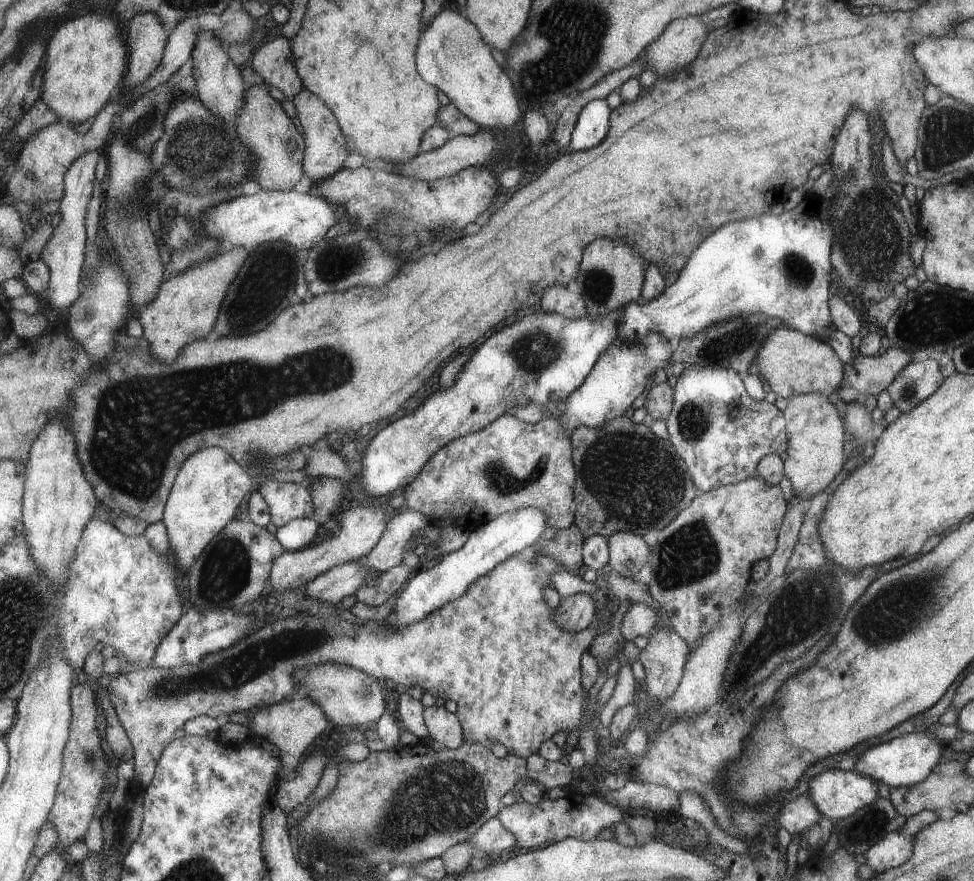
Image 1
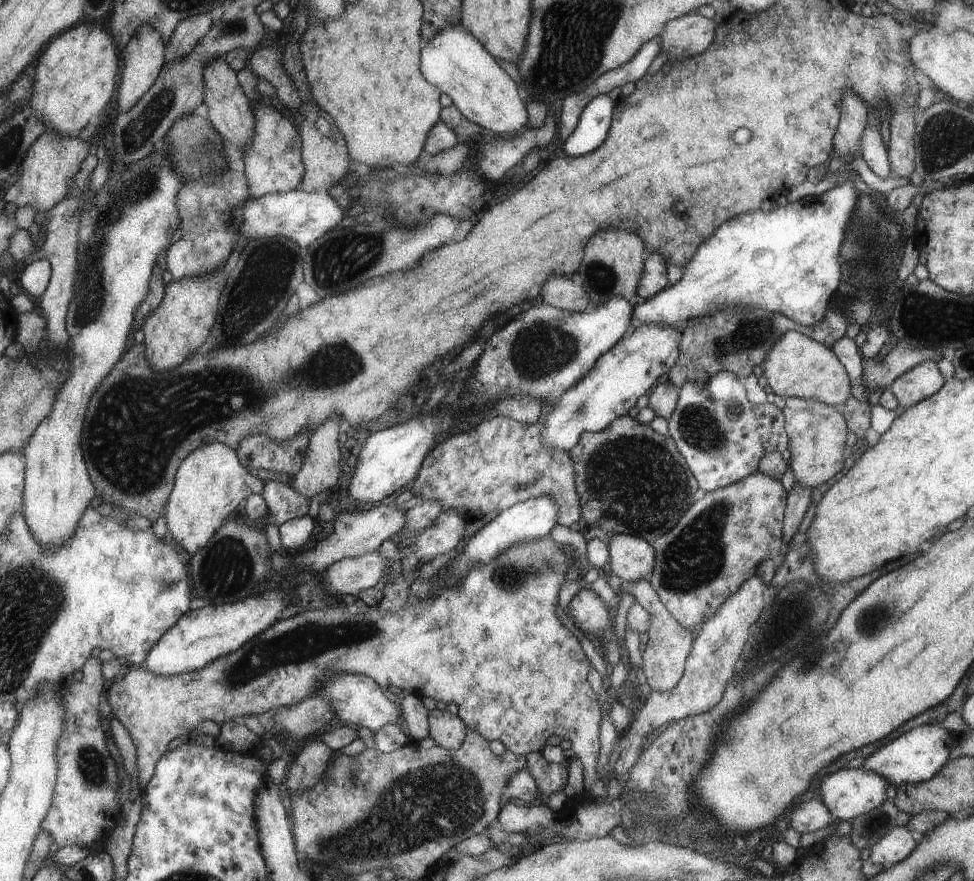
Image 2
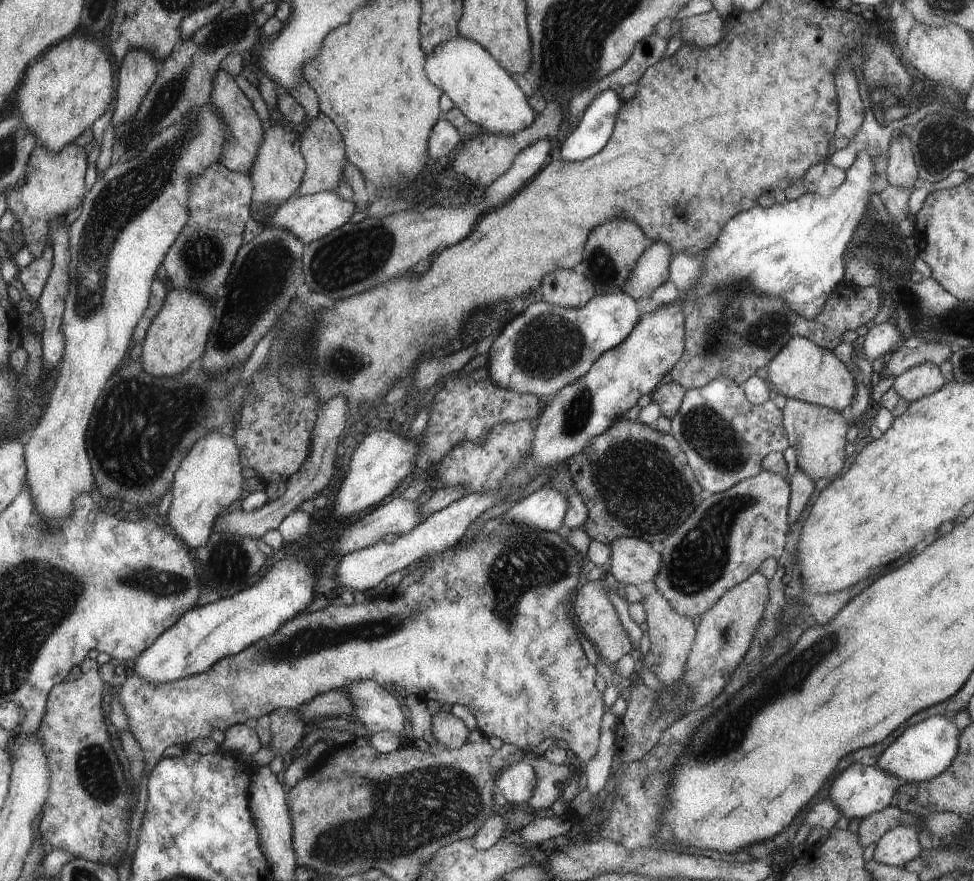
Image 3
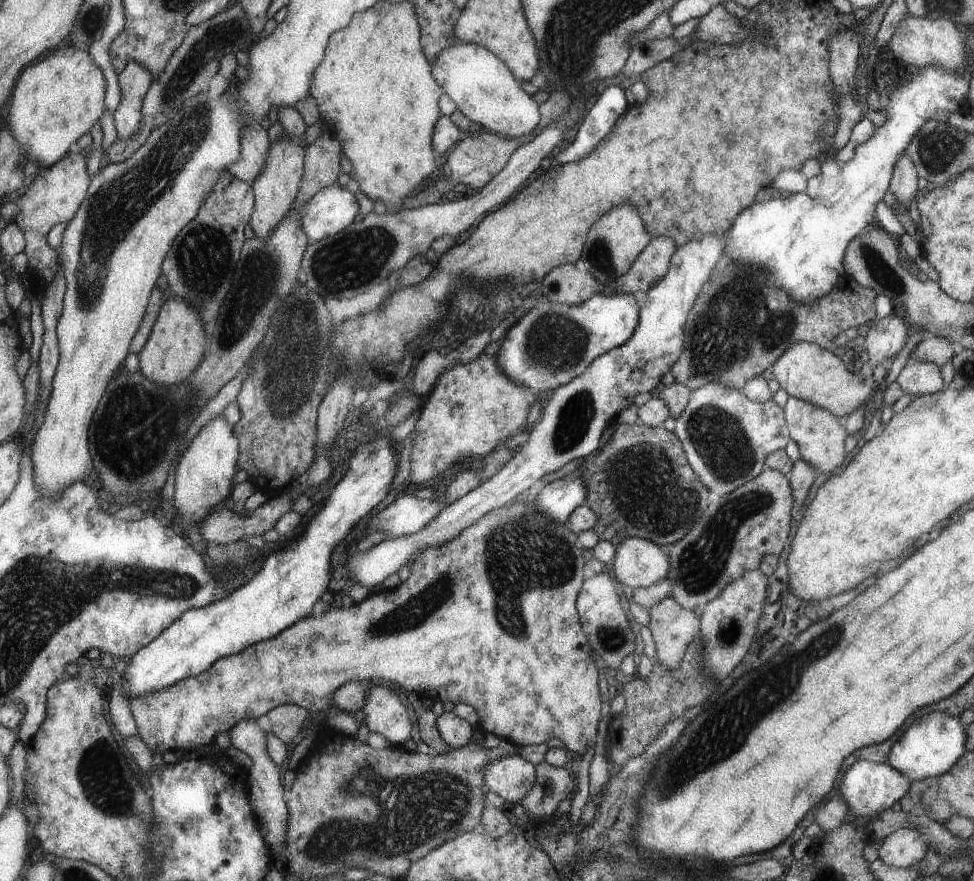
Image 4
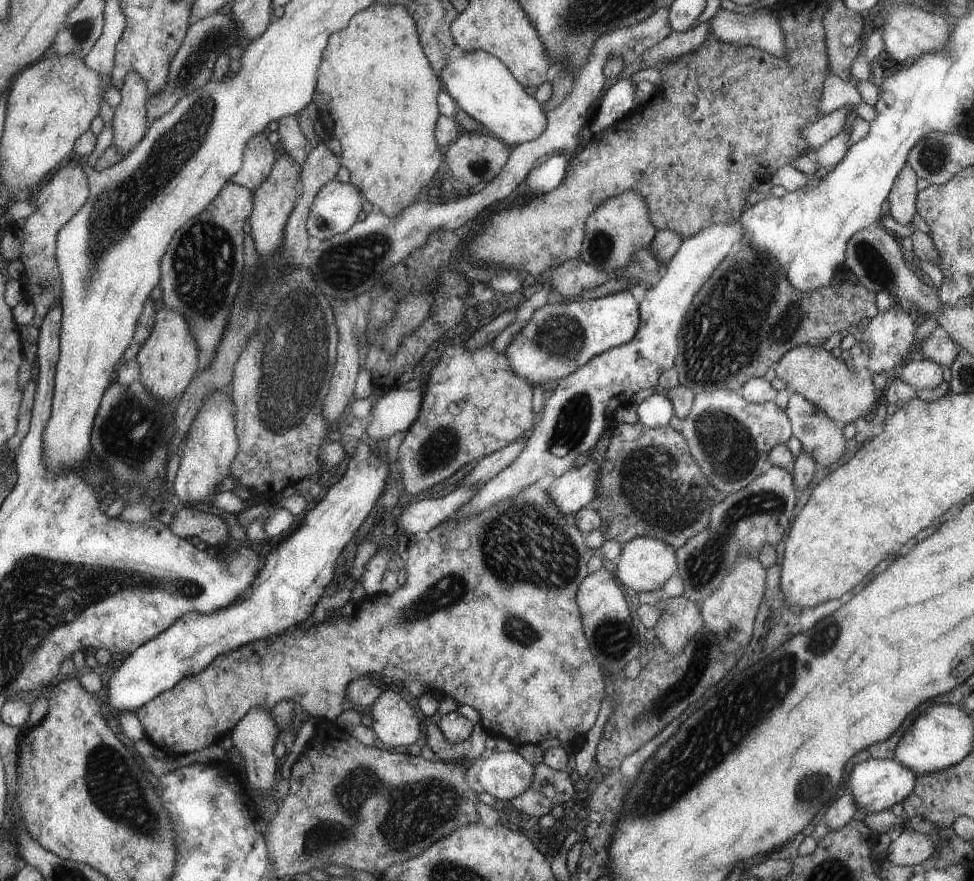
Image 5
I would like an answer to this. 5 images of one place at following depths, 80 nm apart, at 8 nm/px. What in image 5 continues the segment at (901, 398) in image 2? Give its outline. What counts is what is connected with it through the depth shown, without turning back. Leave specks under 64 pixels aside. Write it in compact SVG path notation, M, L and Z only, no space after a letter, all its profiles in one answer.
M923 358L922 360L908 360L899 369L897 375L915 391L931 390L941 384L942 370L939 364Z

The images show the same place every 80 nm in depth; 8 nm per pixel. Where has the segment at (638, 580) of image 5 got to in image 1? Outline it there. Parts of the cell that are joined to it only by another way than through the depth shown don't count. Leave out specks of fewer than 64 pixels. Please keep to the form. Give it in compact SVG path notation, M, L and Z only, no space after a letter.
M617 532L606 539L608 565L611 566L612 572L622 577L632 577L649 559L650 542L641 536L629 532Z

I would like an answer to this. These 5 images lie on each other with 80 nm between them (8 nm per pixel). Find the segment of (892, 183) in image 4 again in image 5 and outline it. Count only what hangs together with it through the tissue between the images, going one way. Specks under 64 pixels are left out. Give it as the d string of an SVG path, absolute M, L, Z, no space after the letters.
M906 164L888 193L889 215L902 226L911 225L912 216L916 213L916 180L915 172Z

